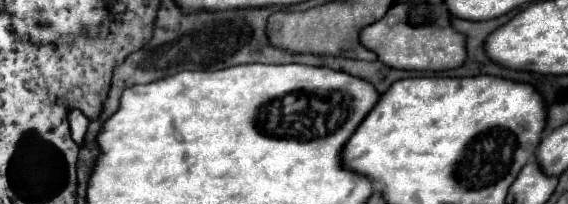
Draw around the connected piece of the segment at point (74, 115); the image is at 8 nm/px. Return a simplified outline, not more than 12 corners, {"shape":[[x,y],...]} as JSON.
{"shape":[[70,109],[72,139],[80,145],[88,127],[82,111]]}

